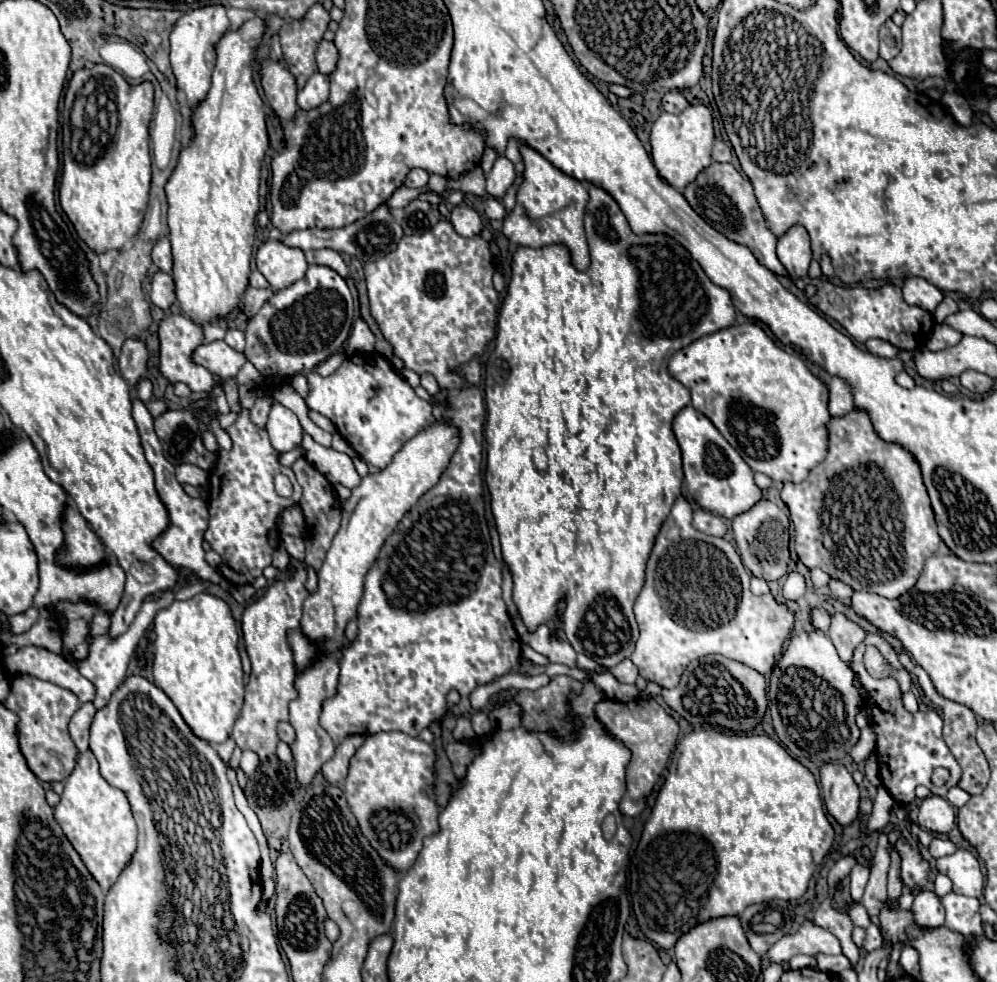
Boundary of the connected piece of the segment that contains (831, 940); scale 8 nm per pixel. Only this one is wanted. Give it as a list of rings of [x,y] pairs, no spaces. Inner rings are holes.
[[[804,920],[794,934],[786,934],[770,948],[768,958],[770,962],[784,962],[796,954],[814,956],[816,952],[842,954],[842,948],[832,932],[814,924],[812,920]]]

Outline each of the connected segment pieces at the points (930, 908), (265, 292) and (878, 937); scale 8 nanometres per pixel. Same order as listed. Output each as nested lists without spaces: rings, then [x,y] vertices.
[[[920,890],[912,904],[914,918],[922,922],[922,926],[942,926],[944,924],[944,906],[940,904],[940,898],[932,890]]]
[[[248,288],[244,294],[244,308],[242,308],[244,314],[248,318],[254,316],[260,310],[260,306],[270,298],[270,294],[272,294],[270,288]]]
[[[870,924],[866,928],[866,938],[864,938],[864,948],[870,952],[870,950],[876,950],[878,946],[882,946],[882,934],[878,930],[876,924]]]

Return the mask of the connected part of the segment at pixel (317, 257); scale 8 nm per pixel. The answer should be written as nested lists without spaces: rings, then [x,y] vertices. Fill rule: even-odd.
[[[314,250],[314,252],[306,252],[306,258],[310,264],[322,264],[322,266],[328,266],[332,270],[336,270],[342,278],[350,278],[350,272],[348,272],[348,266],[344,264],[342,256],[334,250]]]

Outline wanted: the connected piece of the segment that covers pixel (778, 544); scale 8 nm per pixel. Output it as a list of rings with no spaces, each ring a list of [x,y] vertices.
[[[766,498],[758,500],[750,510],[738,514],[732,520],[732,530],[734,530],[734,538],[738,544],[742,564],[754,576],[758,576],[766,582],[772,582],[772,580],[780,580],[788,572],[788,562],[790,562],[788,526],[790,526],[788,516],[774,502],[770,502]]]

